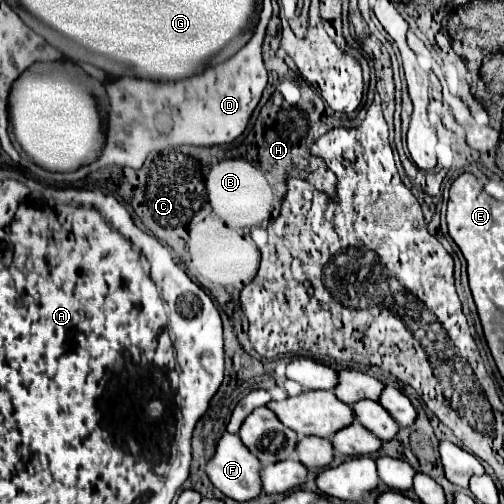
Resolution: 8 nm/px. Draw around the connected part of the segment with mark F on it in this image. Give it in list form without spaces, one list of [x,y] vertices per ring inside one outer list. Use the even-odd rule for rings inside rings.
[[[224,432],[222,438],[216,442],[214,456],[206,462],[206,474],[208,474],[210,482],[224,496],[228,496],[232,500],[238,500],[238,502],[252,500],[252,498],[256,498],[262,492],[260,468],[262,468],[262,464],[248,452],[248,448],[240,442],[240,438],[236,434],[228,434],[228,432]]]

